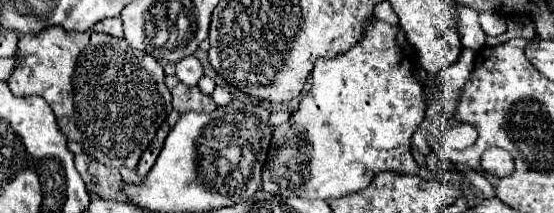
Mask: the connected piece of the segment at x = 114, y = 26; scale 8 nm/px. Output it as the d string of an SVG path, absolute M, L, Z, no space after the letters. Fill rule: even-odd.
M120 18L100 20L98 24L94 24L92 30L94 32L104 32L104 34L110 34L110 36L116 36L116 38L122 38L124 36L124 26L122 26L122 20Z

